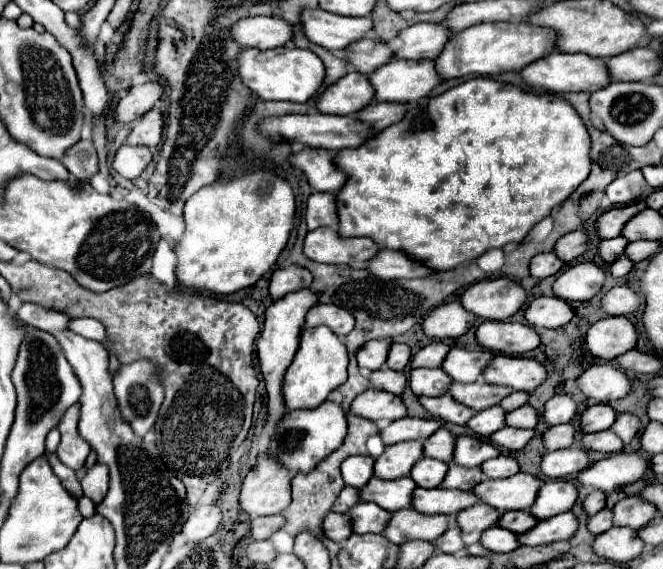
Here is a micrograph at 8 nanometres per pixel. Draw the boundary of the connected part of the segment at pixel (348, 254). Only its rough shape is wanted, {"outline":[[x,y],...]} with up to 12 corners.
{"outline":[[330,227],[304,239],[318,263],[354,265],[374,257],[372,239],[340,239]]}

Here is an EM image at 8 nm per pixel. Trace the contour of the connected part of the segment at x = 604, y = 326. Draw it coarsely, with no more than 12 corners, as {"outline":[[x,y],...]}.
{"outline":[[606,317],[588,329],[586,347],[612,361],[636,347],[626,317]]}

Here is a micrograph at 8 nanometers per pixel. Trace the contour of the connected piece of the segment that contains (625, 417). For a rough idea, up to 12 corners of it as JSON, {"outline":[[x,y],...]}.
{"outline":[[620,413],[610,429],[630,443],[640,429],[638,417]]}

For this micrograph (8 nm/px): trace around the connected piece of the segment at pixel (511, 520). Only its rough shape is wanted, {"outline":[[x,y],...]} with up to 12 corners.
{"outline":[[506,511],[498,525],[524,533],[538,521],[526,511]]}

